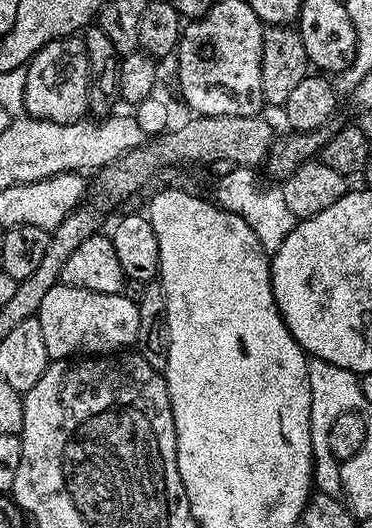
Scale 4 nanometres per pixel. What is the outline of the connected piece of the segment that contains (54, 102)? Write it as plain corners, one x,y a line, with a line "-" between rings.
68,37
49,41
26,64
25,85
23,86
23,103
30,115
46,117
54,123
77,123
88,114
91,97
91,67
87,64
87,46
82,38

